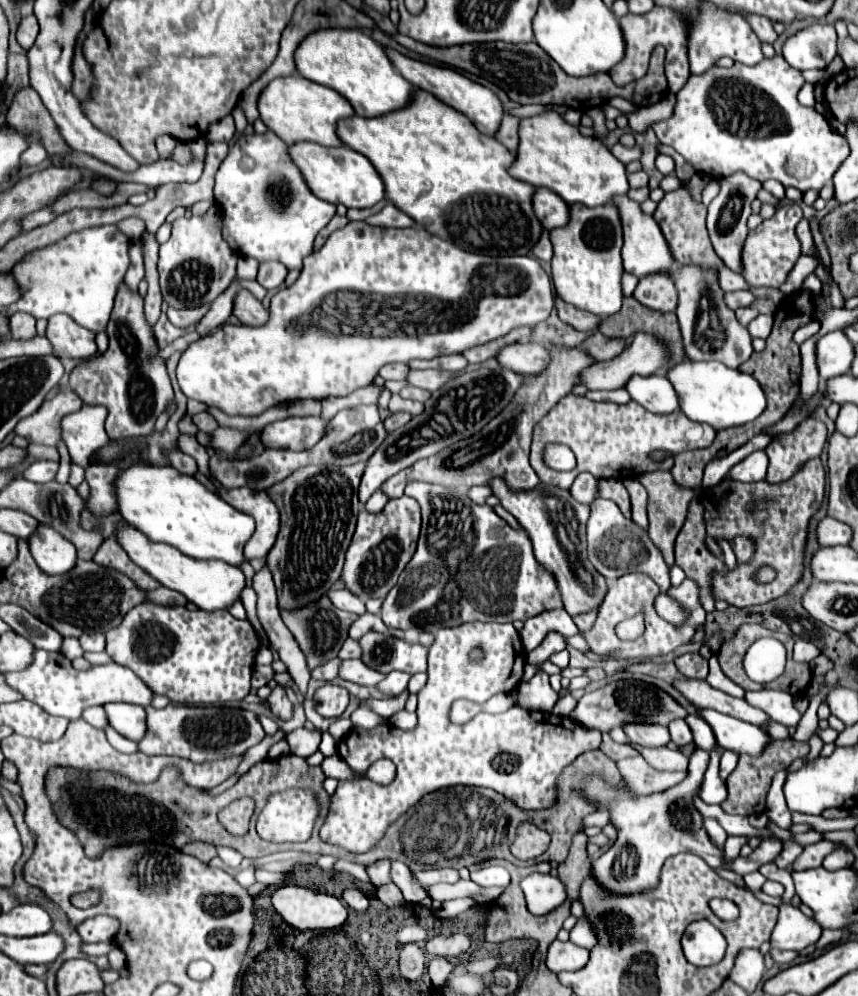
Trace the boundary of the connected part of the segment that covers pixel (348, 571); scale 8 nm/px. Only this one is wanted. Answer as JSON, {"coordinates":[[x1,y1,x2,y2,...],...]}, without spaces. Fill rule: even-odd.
{"coordinates":[[402,495,400,499,392,499,386,503,382,513,366,513,360,511,354,539,346,553,346,563,342,571,342,579,346,589,362,599,368,597,386,597,392,585,398,581,398,575,404,571,408,561,416,551,416,541,420,535,420,507,416,499]]}

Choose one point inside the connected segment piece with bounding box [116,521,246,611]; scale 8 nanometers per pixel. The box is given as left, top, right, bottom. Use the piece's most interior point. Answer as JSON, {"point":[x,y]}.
{"point":[211,585]}

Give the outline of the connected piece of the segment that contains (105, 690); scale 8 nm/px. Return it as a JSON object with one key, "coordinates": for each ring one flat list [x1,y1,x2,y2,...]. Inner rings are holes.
{"coordinates":[[34,649,32,663,22,671,2,673,4,681,16,689,24,699,40,705,44,711,56,717,64,717,68,721,82,719,82,711,92,705,106,705,114,701,136,703,148,707,154,693,150,687,132,671,118,663,108,665,92,665,88,671,76,671,62,653,50,653,44,649]]}

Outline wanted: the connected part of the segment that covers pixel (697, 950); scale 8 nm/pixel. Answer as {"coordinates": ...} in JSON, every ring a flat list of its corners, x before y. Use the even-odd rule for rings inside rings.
{"coordinates":[[694,921,684,931,682,949,692,965,710,967,722,961,726,953,726,939,712,923]]}

